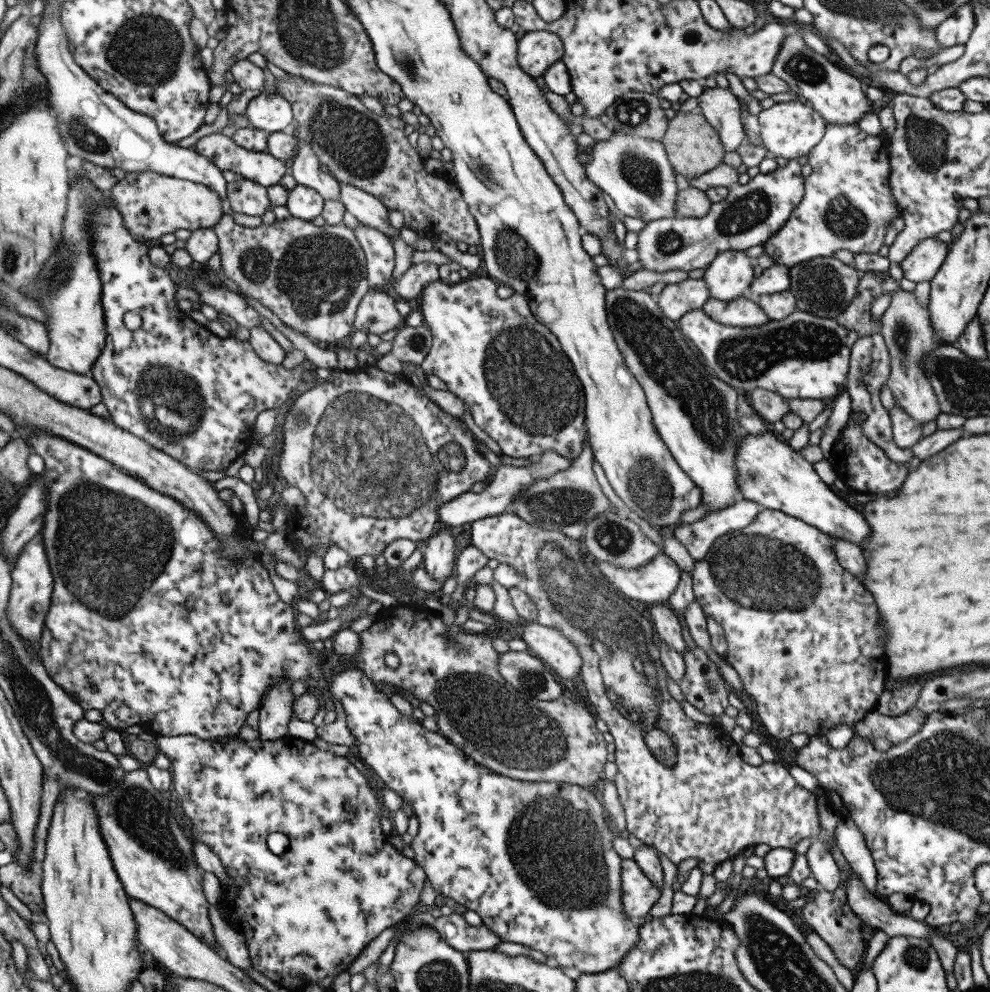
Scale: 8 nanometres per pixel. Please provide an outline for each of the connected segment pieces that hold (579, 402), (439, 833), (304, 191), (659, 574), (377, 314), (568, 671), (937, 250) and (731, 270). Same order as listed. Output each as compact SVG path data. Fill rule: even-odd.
M477 277L475 279L463 280L461 283L450 283L442 280L430 282L422 289L422 304L414 305L414 307L422 308L423 318L431 330L432 344L428 355L422 362L421 367L426 375L434 374L440 380L444 380L447 389L456 394L460 400L470 410L474 422L492 437L500 446L500 450L504 454L510 455L514 458L534 457L546 452L547 450L555 450L562 456L568 458L578 458L585 445L585 438L587 438L587 431L585 430L585 393L583 384L576 376L570 359L566 357L560 341L548 330L546 326L540 324L537 318L534 318L529 307L528 299L520 293L514 293L509 298L500 298L496 293L496 288L499 284L488 277Z
M356 668L346 669L338 673L325 690L343 706L348 728L356 737L355 744L363 764L370 769L380 784L388 786L400 798L412 806L413 814L419 820L419 834L412 839L411 848L414 849L414 862L424 870L432 888L441 895L453 898L458 904L465 906L467 910L476 911L483 920L483 925L492 929L503 942L524 944L534 950L543 952L556 966L575 968L582 973L601 973L612 968L624 958L624 955L638 942L638 924L629 918L622 908L621 889L621 862L622 858L614 851L612 841L614 834L609 830L604 819L604 807L598 795L592 793L590 788L582 788L578 785L554 783L554 782L526 782L498 774L487 766L466 756L460 748L452 744L438 731L426 729L422 722L416 721L413 716L401 714L391 700L387 698L384 690L378 690L361 670Z
M297 184L289 191L285 204L292 217L313 221L323 212L324 200L320 193L306 185Z
M660 550L660 554L656 554L648 564L644 564L640 568L634 568L634 570L624 570L624 568L618 568L618 566L610 564L610 562L593 560L596 570L606 578L606 581L610 583L611 587L618 589L618 591L624 593L628 598L642 600L644 604L667 602L670 596L674 594L674 590L677 590L680 576L682 576L682 572L679 570L676 562L666 556L663 550Z
M370 288L358 305L355 330L380 336L393 328L398 329L404 324L405 318L398 313L395 302L394 298L387 293Z
M532 621L523 624L524 632L520 635L527 644L528 651L543 660L550 669L555 670L556 674L565 678L569 683L570 681L581 672L583 665L582 657L578 652L577 646L562 632L554 630L554 628L548 628L548 626L542 626L538 622Z
M936 237L921 240L900 263L902 277L916 283L931 281L942 266L948 251L947 243Z
M725 250L707 266L702 279L709 286L712 298L731 301L755 279L755 260L745 250Z

